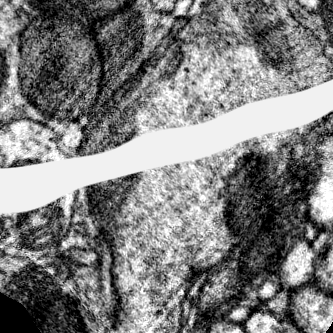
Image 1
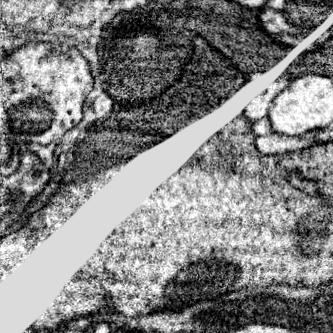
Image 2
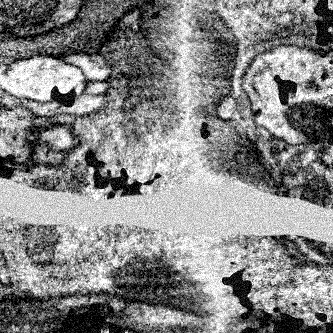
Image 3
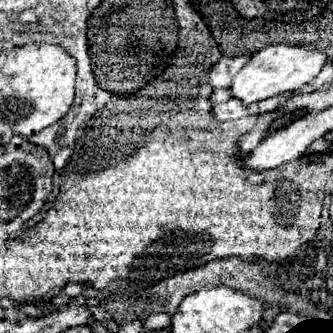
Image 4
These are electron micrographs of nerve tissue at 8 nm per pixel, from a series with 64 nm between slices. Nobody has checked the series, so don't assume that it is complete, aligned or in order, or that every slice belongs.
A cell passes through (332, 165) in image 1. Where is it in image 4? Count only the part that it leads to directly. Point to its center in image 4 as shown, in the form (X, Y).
(214, 325)

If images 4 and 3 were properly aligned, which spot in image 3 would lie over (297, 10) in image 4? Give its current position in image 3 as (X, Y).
(22, 28)

